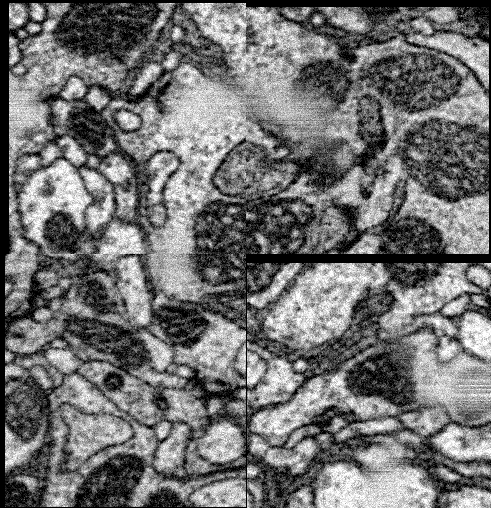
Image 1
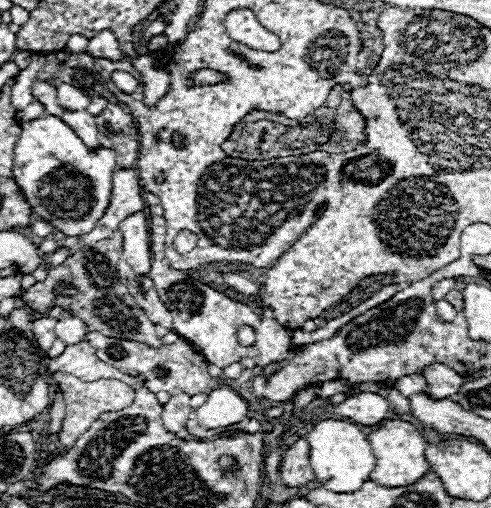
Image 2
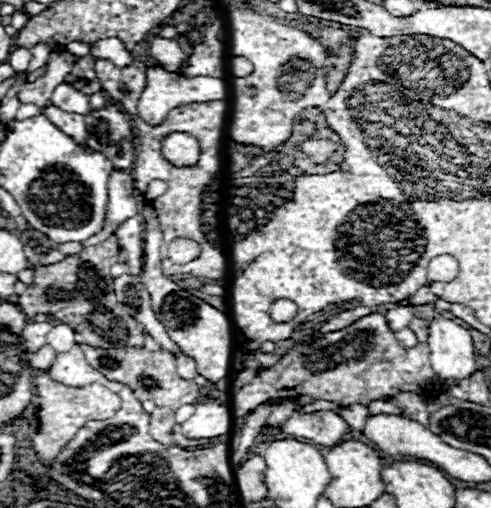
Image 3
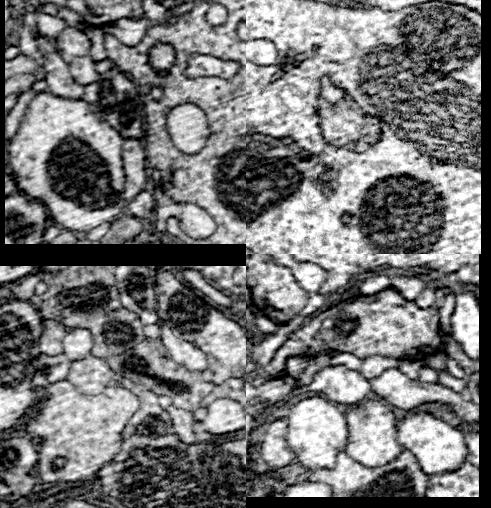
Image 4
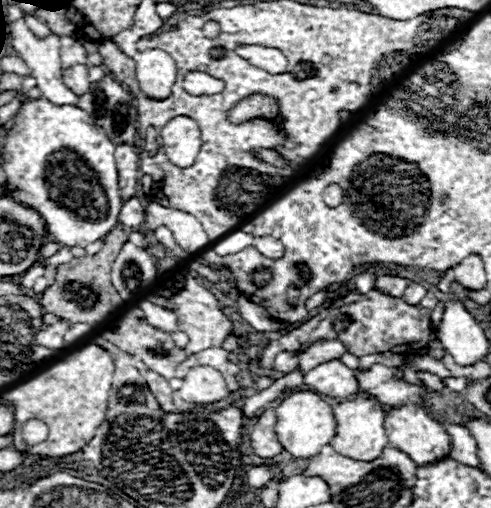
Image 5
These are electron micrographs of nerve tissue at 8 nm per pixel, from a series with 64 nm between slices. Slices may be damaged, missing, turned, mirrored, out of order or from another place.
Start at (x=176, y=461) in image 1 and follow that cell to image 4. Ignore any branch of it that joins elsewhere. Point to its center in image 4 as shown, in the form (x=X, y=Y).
(x=184, y=422)

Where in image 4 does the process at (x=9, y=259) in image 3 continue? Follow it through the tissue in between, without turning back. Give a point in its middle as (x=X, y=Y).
(x=14, y=228)

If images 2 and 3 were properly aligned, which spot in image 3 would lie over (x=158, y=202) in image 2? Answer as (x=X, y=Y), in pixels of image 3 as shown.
(x=154, y=212)

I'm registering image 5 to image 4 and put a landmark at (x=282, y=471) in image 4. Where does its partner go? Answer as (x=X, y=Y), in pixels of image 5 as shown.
(x=273, y=467)

